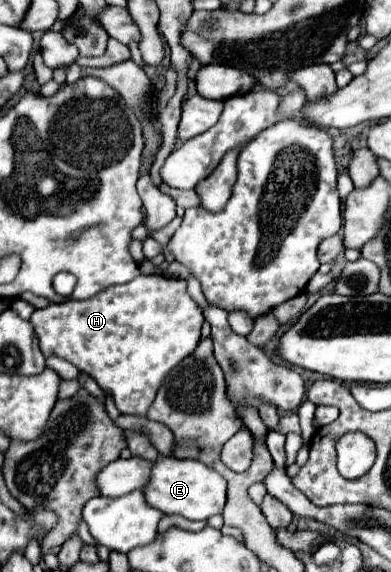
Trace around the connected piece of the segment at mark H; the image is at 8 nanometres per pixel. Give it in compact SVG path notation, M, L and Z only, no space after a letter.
M139 275L85 301L49 303L45 309L35 309L29 321L43 355L55 353L89 373L99 387L111 391L121 413L145 416L161 379L197 347L203 319L201 309L187 293L187 281Z

